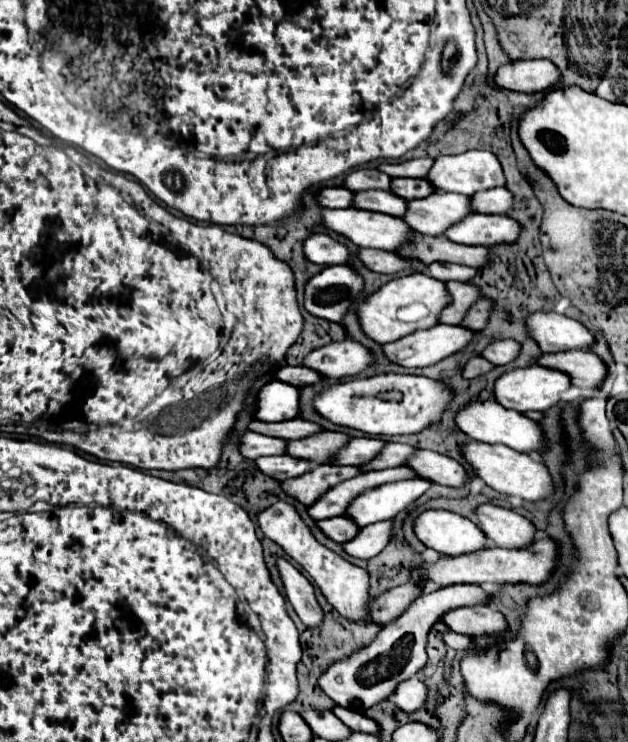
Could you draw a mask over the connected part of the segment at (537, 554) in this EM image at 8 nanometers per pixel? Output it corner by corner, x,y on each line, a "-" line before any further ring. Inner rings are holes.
539,532
539,538
521,550
511,550
511,548
483,548
479,552
469,552
461,556
445,556
439,558
435,564
423,562
421,566
411,570
411,578
417,580
423,588
427,584
433,584
435,588
445,588
453,584
517,584
517,582
527,582
527,584
543,584
551,568
555,566
557,558
557,546
551,538
547,538
543,532

